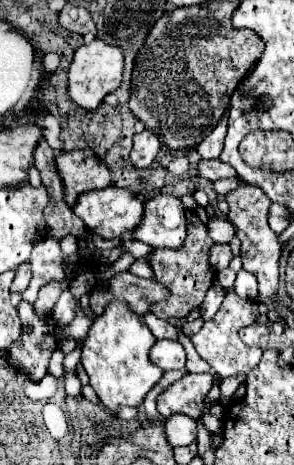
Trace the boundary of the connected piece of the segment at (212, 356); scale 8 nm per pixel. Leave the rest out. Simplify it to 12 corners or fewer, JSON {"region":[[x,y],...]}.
{"region":[[229,292],[219,312],[191,336],[221,376],[249,372],[261,348],[239,340],[257,322],[257,302]]}

